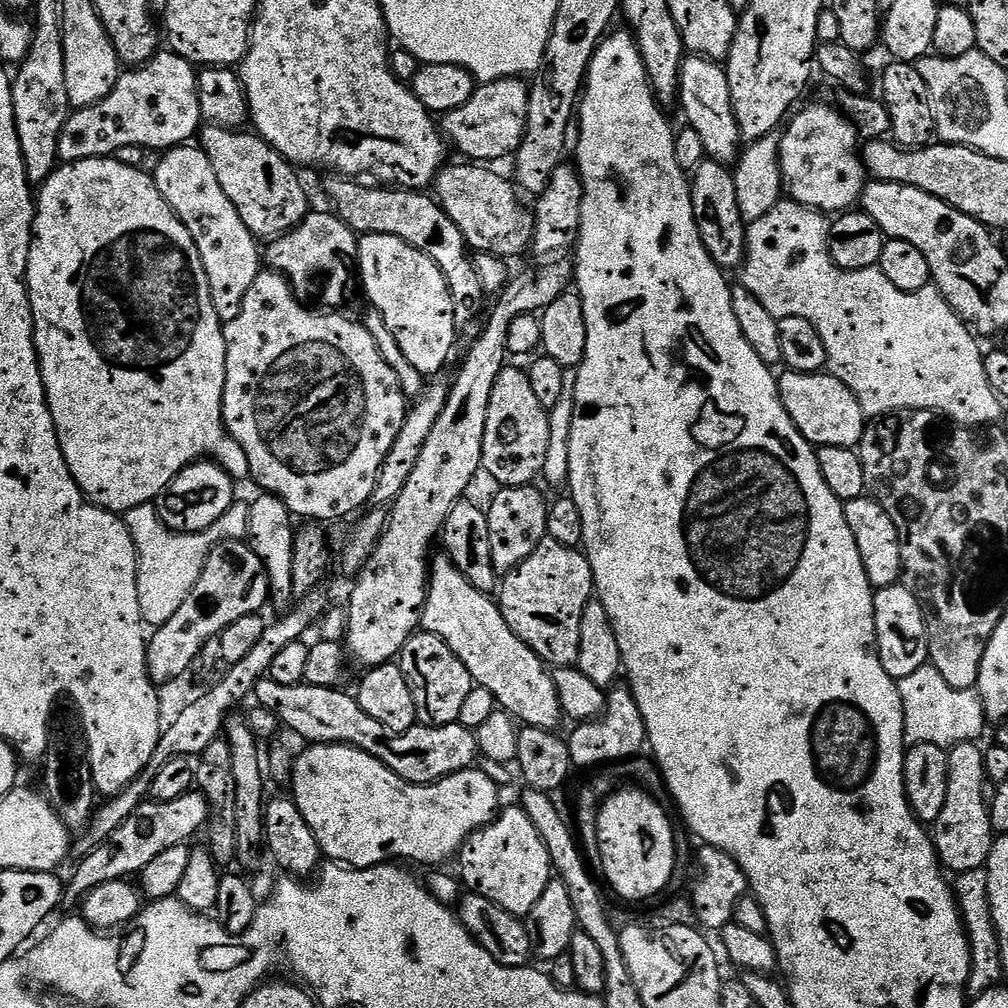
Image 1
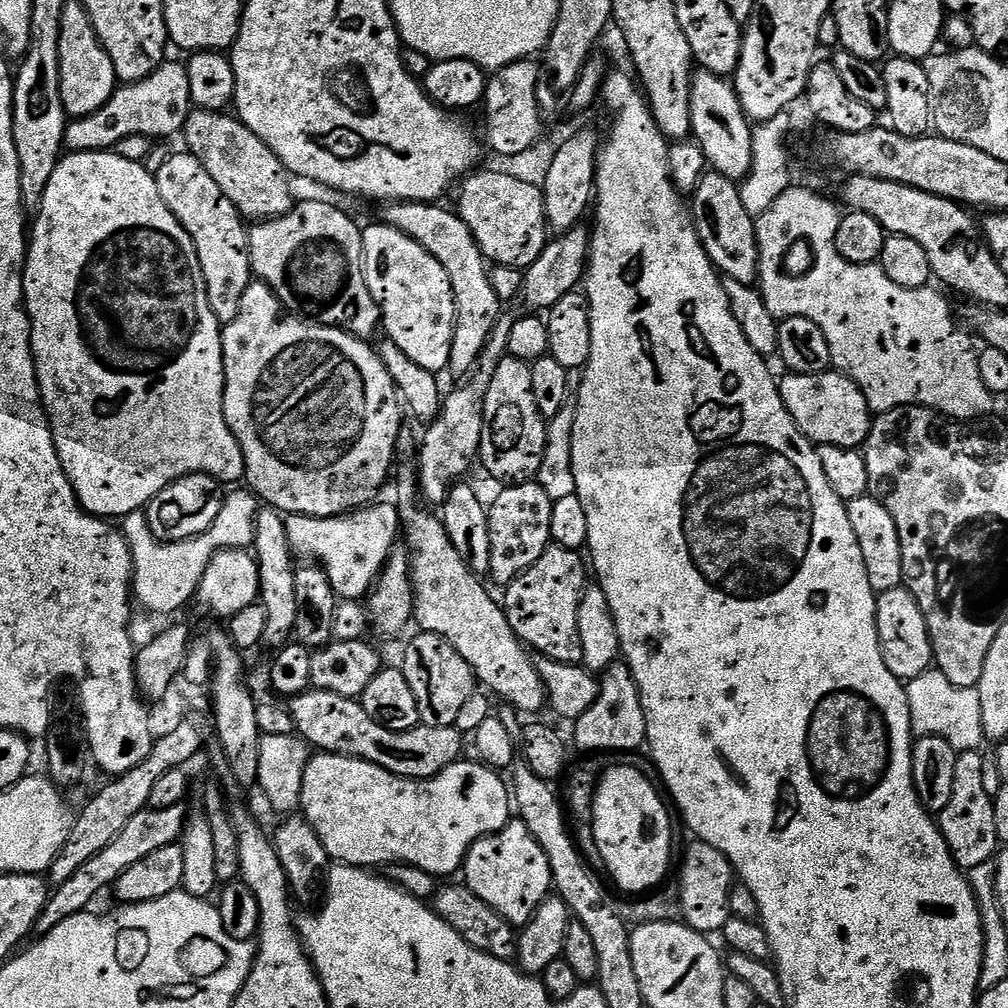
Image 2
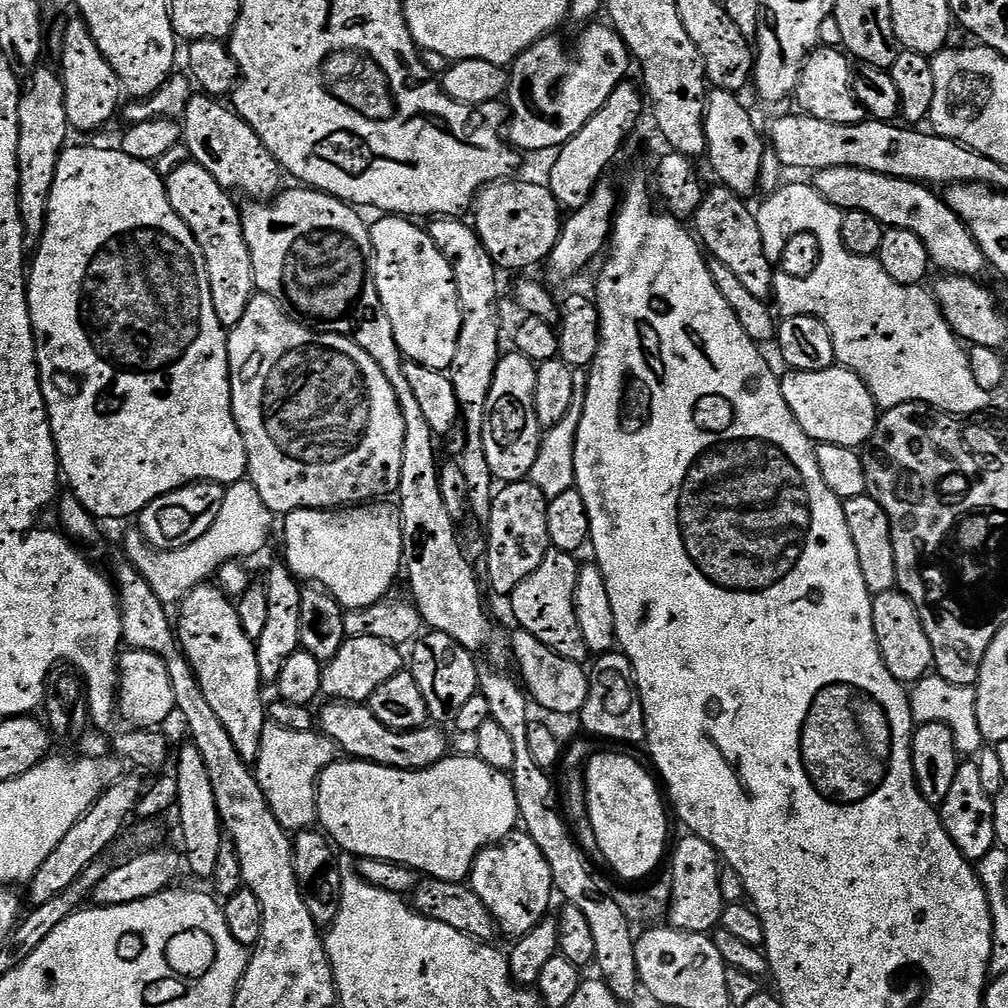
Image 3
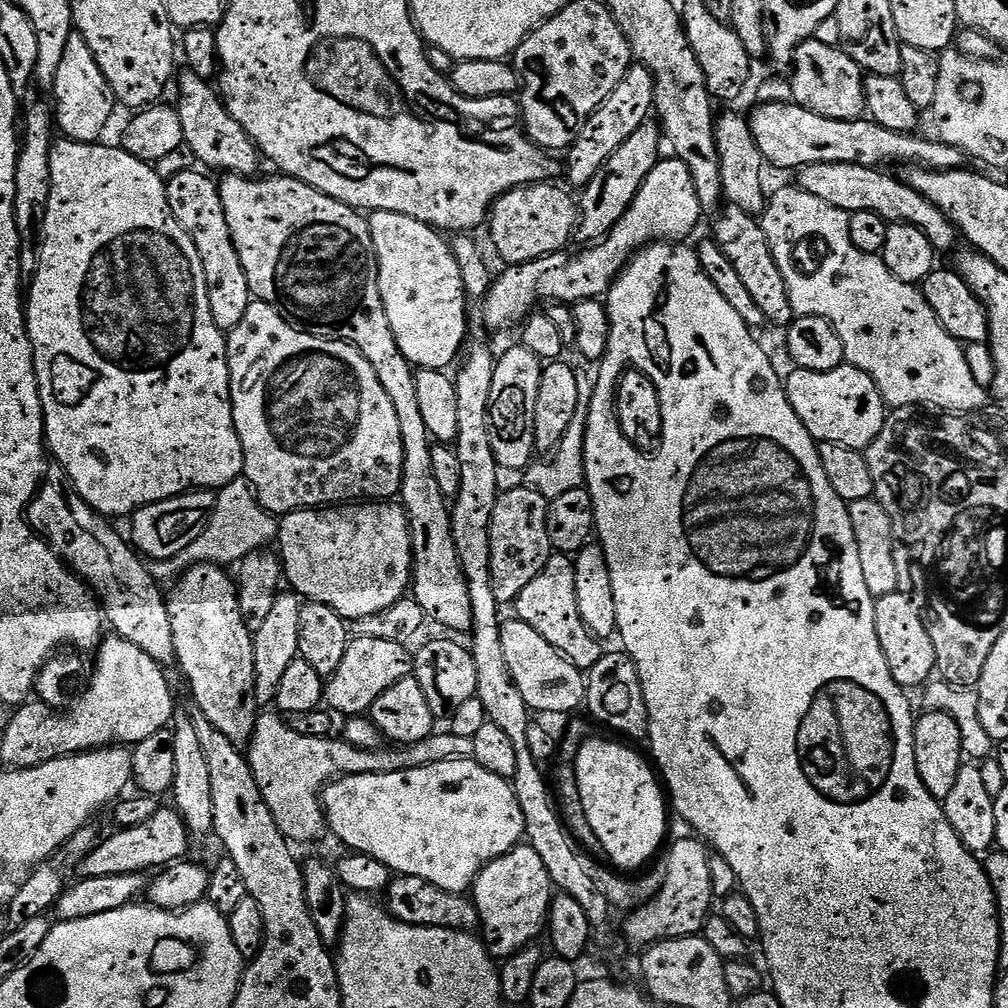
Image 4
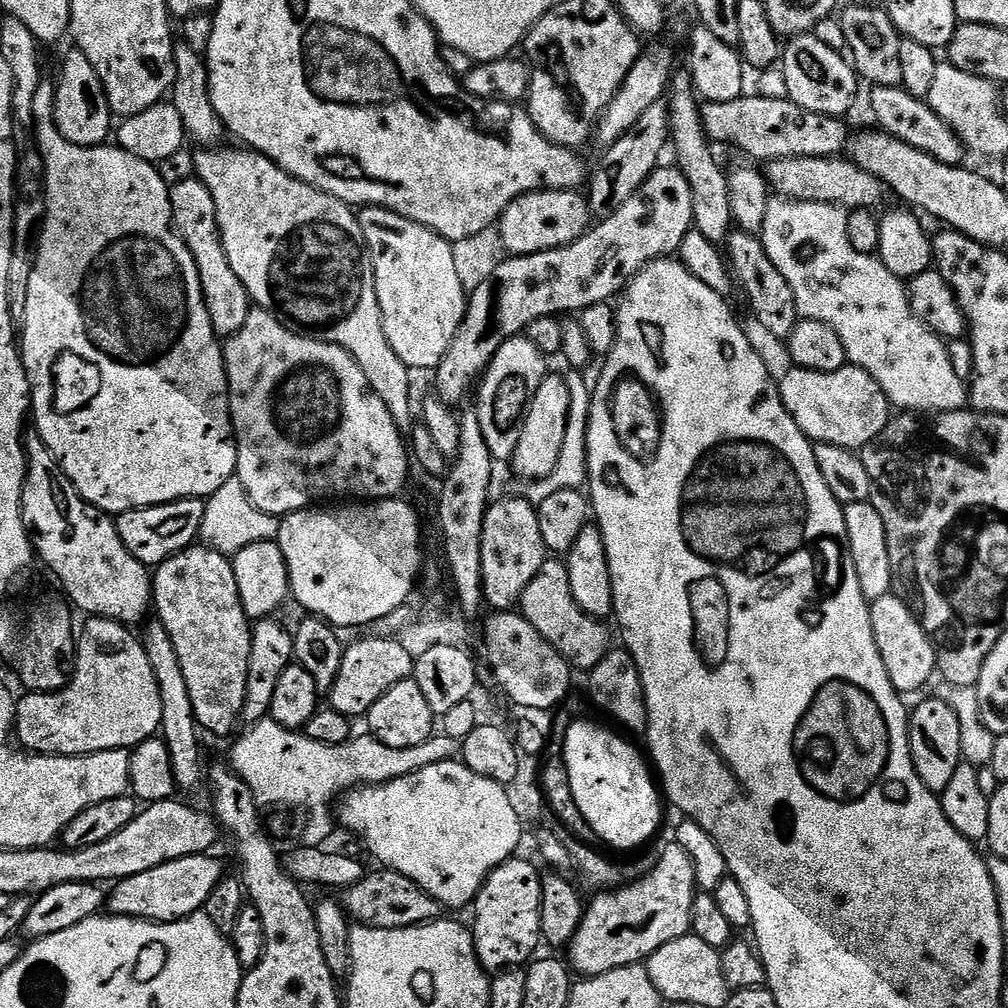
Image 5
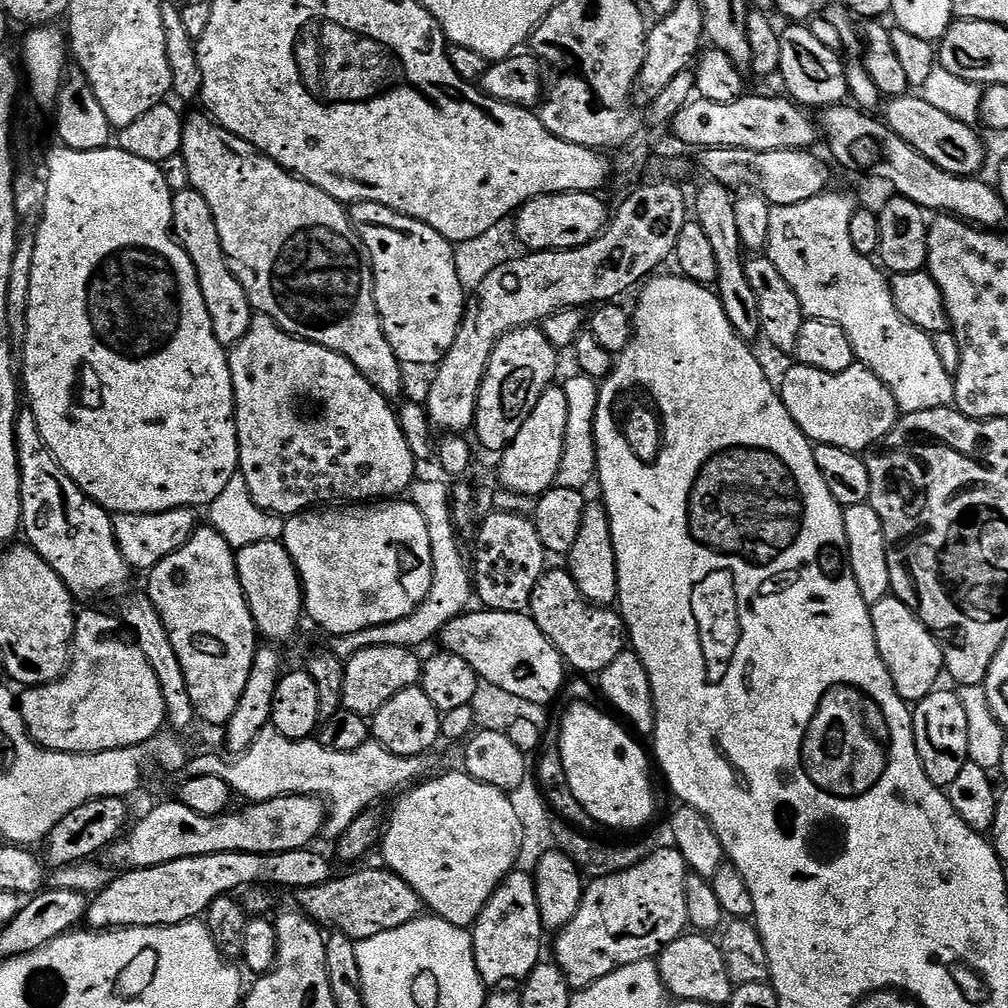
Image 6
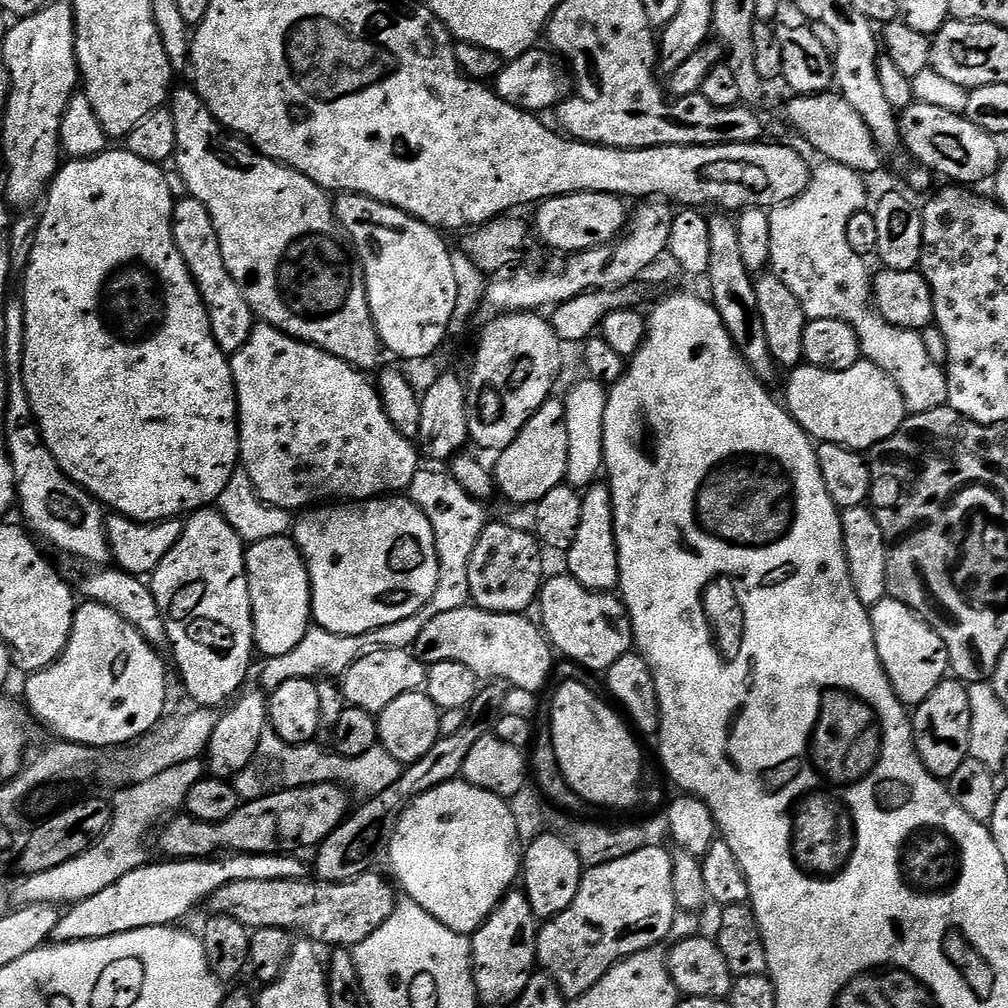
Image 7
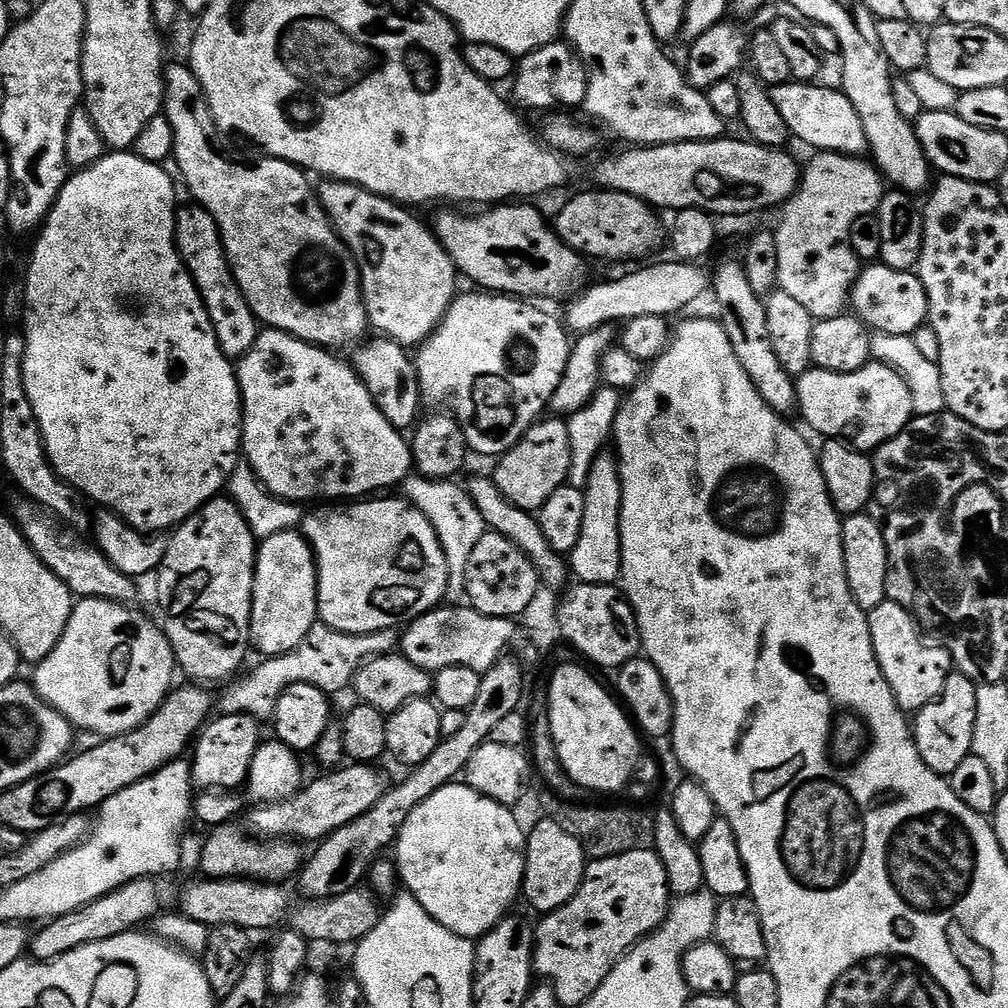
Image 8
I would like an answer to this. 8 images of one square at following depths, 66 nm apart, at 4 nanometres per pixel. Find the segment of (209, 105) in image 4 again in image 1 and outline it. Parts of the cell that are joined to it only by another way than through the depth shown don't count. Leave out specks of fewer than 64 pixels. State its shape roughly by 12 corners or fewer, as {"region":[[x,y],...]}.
{"region":[[205,127],[198,144],[257,238],[310,211],[297,169],[259,135]]}

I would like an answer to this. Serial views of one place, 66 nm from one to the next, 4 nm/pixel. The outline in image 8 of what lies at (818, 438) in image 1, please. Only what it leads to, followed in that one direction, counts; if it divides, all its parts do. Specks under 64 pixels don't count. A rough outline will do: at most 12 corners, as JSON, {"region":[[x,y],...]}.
{"region":[[890,366],[809,368],[799,415],[865,454],[912,421]]}

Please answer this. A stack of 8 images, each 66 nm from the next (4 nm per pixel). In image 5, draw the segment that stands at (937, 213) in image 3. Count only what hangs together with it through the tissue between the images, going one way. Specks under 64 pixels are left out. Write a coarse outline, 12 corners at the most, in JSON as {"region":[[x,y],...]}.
{"region":[[848,158],[767,165],[790,200],[875,209],[882,185]]}

